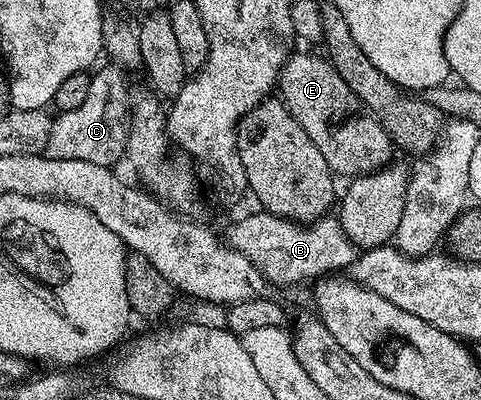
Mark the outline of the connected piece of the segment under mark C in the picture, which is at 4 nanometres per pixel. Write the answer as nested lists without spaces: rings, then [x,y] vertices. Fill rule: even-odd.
[[[109,67],[91,76],[88,87],[88,99],[76,111],[58,113],[53,118],[50,127],[50,141],[44,150],[45,156],[56,159],[84,159],[88,163],[100,163],[111,167],[117,166],[118,160],[126,157],[126,135],[128,132],[128,118],[132,112],[130,101],[130,85],[126,82],[127,74],[121,68]]]

